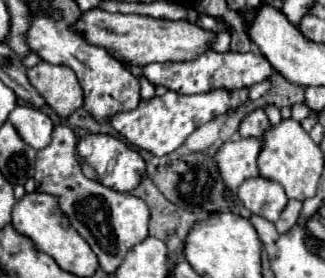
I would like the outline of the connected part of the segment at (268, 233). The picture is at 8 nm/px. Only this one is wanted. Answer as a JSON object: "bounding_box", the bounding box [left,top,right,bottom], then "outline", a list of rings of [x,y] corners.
{"bounding_box":[250,216,280,244],"outline":[[[252,216],[250,222],[252,222],[252,226],[256,228],[256,232],[258,232],[258,236],[260,236],[260,240],[262,240],[264,244],[272,244],[272,242],[278,240],[280,234],[276,232],[276,228],[274,228],[272,222],[264,220],[262,216]]]}

